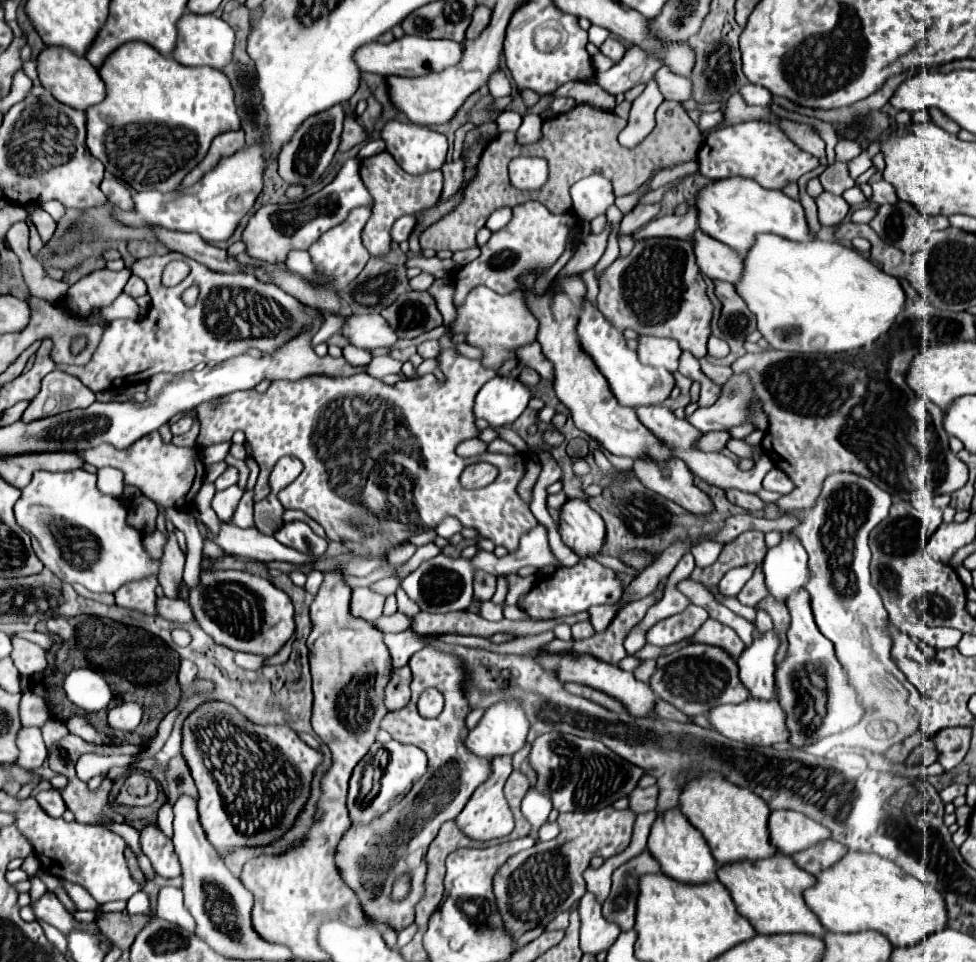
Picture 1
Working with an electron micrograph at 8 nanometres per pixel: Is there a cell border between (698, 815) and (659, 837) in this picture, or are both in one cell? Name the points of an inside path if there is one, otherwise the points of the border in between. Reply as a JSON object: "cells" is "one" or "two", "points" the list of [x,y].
{"cells":"two","points":[[680,810],[688,818],[690,824],[702,833],[704,840],[710,845],[710,850],[713,852],[719,867]]}

